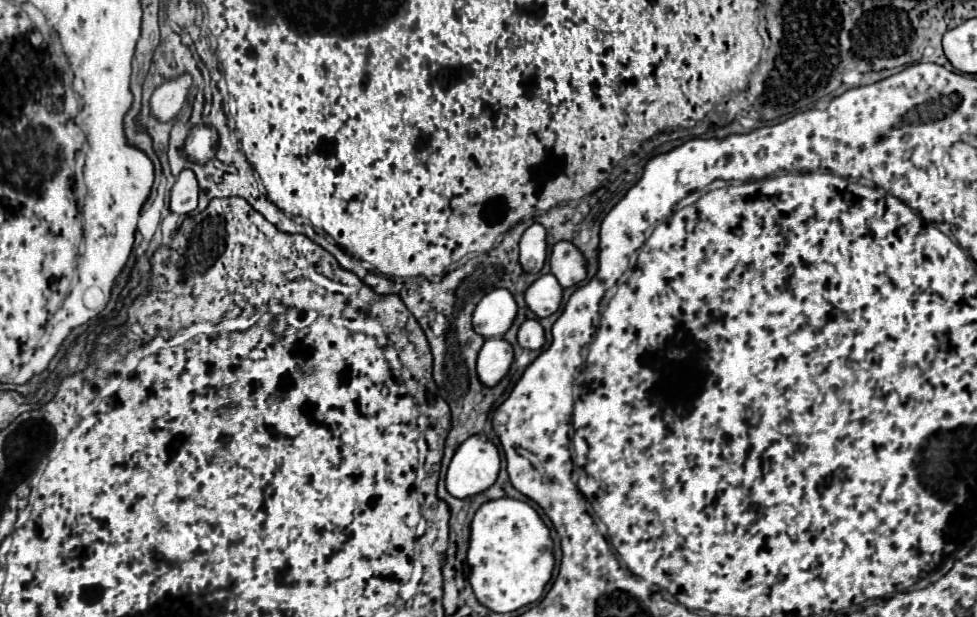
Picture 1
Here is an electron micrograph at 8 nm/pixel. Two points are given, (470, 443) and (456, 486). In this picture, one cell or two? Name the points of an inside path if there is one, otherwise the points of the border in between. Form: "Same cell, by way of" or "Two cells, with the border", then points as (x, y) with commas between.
Same cell, by way of (465, 465)

